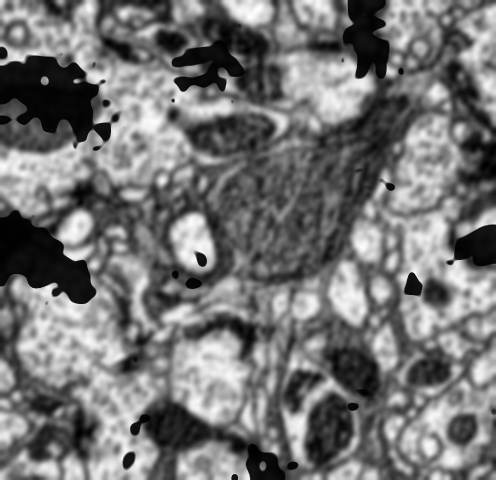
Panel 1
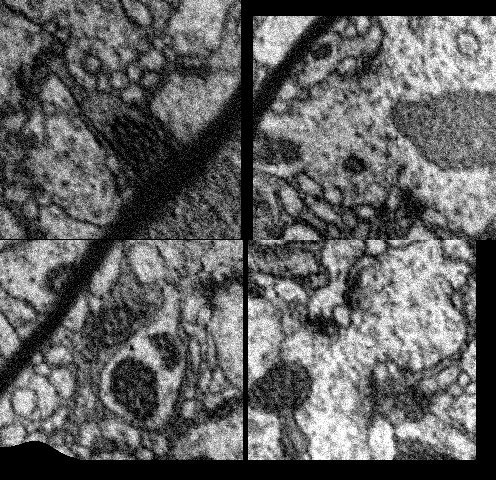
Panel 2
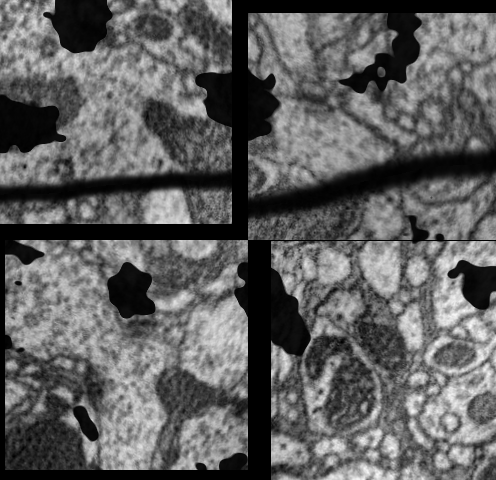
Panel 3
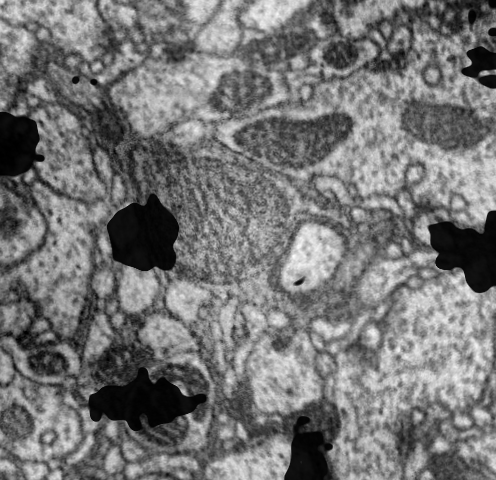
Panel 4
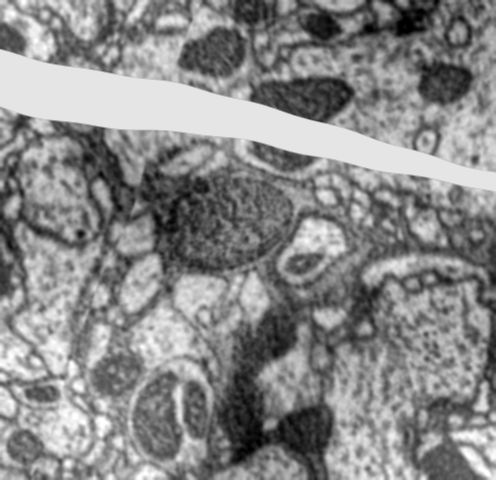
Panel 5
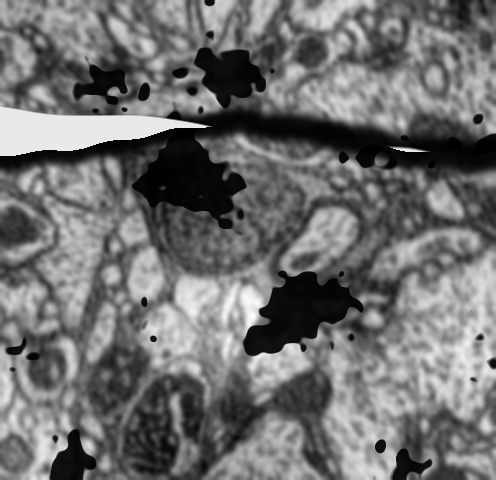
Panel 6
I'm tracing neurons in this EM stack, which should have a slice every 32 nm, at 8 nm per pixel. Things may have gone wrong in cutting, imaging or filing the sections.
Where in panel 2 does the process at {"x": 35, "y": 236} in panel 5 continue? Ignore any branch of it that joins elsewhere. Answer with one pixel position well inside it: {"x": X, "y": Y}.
{"x": 60, "y": 269}

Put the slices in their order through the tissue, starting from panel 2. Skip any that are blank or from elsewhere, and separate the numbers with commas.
2, 1, 3, 4, 6, 5

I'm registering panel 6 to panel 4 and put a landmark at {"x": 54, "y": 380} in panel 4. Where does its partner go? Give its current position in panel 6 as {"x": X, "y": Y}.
{"x": 52, "y": 399}

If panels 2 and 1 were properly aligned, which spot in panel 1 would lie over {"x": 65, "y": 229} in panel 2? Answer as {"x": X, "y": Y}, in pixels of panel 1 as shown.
{"x": 439, "y": 222}

